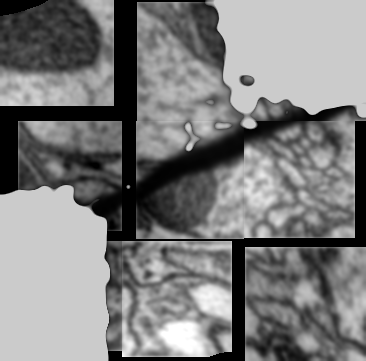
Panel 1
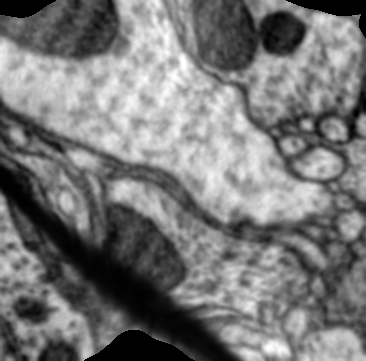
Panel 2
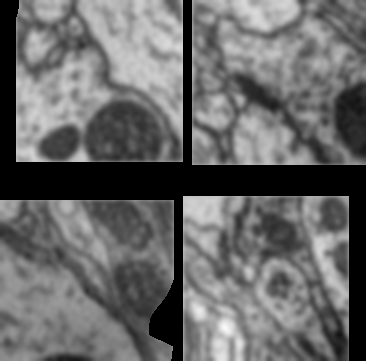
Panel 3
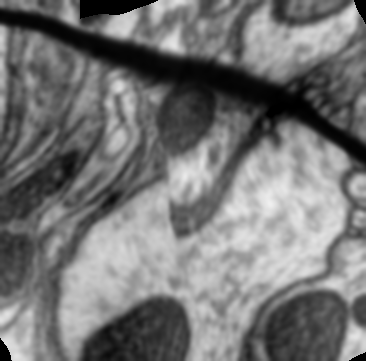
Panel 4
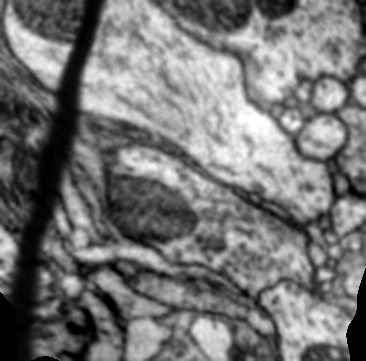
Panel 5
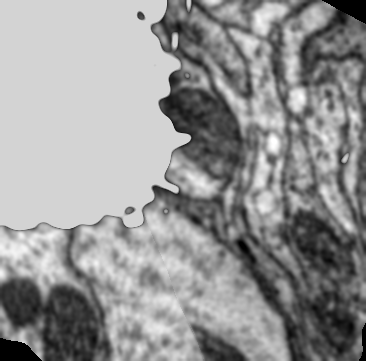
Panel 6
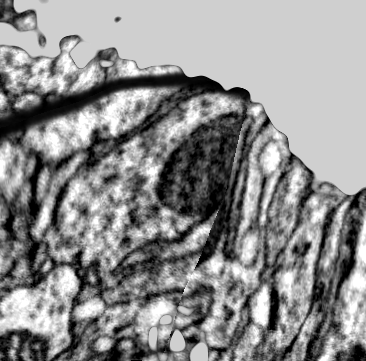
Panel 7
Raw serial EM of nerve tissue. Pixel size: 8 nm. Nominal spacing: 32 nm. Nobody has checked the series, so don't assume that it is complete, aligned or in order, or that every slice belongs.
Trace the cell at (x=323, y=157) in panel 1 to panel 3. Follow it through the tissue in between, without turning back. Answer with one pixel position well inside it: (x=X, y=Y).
(x=213, y=111)

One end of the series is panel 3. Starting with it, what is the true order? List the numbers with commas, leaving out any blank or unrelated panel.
3, 4, 5, 6, 7, 2, 1

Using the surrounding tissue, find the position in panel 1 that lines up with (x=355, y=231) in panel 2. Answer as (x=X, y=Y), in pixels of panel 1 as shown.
(x=328, y=160)

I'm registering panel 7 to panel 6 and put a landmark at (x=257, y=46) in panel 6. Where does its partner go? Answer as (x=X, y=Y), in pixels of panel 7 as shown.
(x=215, y=339)

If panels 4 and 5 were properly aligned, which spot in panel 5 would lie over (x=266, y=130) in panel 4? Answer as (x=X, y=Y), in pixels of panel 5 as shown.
(x=253, y=196)

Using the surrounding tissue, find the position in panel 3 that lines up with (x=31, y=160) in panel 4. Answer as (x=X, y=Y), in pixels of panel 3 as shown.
(x=311, y=360)

